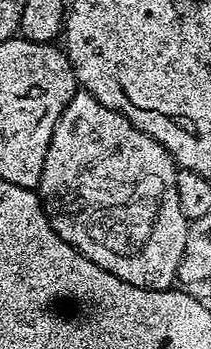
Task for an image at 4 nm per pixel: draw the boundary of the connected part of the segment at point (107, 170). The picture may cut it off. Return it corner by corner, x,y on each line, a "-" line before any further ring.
76,92
52,132
36,193
55,232
92,264
100,264
136,288
168,290
175,285
190,227
176,196
179,169
165,148
140,132
119,110
104,108
91,94

